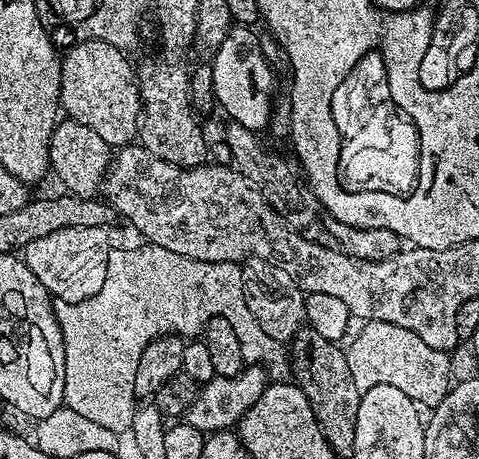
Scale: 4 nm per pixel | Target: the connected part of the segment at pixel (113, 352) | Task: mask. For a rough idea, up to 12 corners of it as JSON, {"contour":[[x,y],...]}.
{"contour":[[112,249],[101,292],[54,303],[63,401],[130,431],[155,338],[233,324],[248,363],[288,373],[236,263]]}

